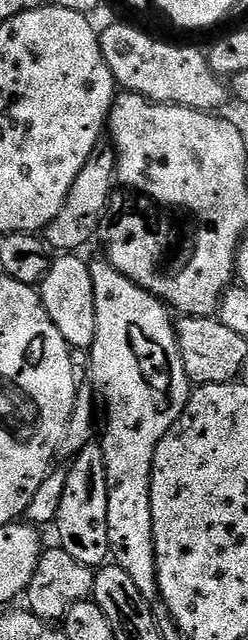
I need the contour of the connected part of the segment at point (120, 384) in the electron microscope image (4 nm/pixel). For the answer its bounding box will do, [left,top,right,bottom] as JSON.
[88,259,192,599]

